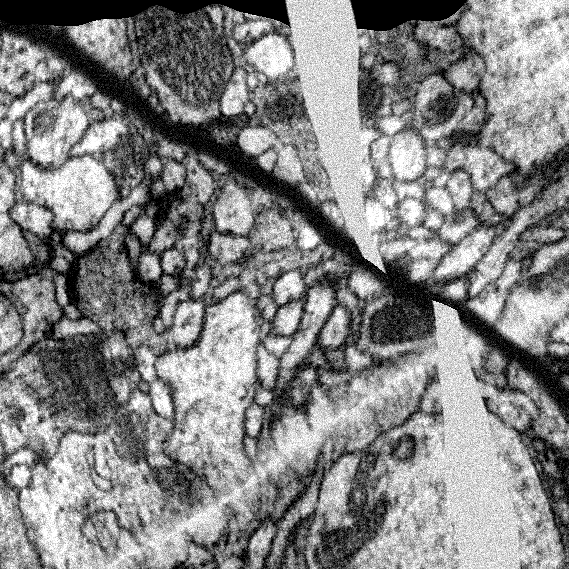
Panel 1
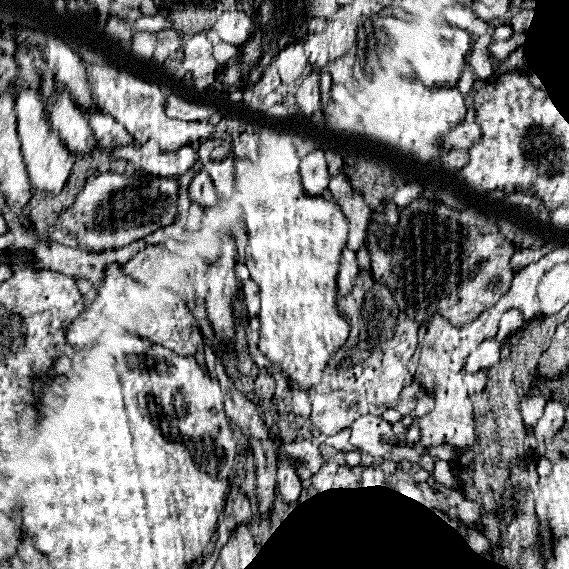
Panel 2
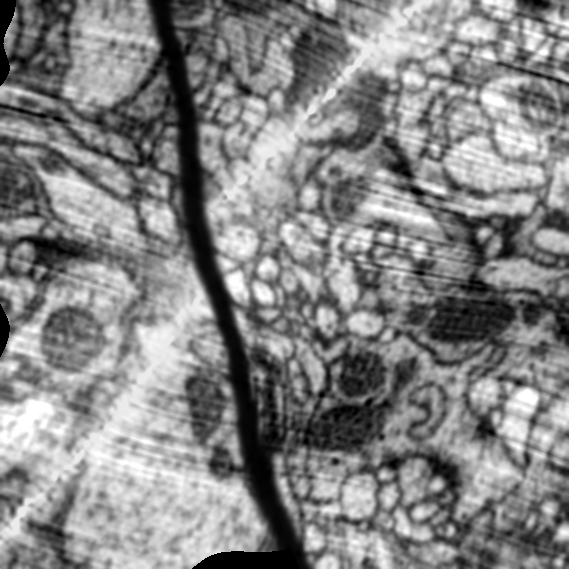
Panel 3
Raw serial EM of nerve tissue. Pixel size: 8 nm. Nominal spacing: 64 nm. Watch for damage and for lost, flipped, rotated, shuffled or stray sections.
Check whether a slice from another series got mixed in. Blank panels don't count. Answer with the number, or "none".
none

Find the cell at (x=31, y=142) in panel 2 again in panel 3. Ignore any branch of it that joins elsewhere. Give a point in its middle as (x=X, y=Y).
(x=158, y=218)

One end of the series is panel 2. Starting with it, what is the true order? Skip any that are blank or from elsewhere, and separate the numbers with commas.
2, 1, 3

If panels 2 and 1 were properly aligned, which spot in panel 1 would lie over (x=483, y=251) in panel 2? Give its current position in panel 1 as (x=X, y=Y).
(x=32, y=383)

